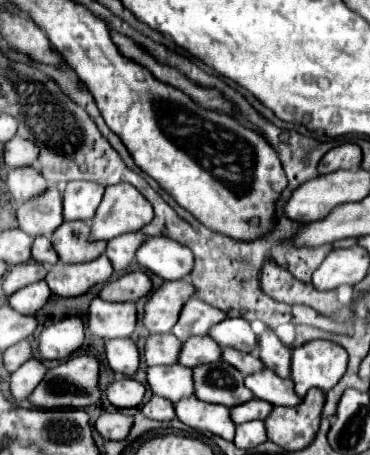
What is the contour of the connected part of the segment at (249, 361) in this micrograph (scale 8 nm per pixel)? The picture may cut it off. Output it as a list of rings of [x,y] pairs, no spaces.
[[[222,348],[222,360],[228,362],[228,364],[232,364],[234,368],[238,368],[244,376],[260,372],[262,366],[264,366],[258,356],[248,354],[248,352],[240,352],[236,348]]]

